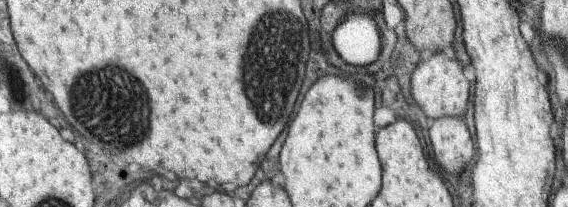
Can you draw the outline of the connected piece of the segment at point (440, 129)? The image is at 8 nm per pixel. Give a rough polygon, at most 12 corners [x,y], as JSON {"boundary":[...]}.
{"boundary":[[465,119],[429,123],[434,159],[460,175],[476,155]]}

